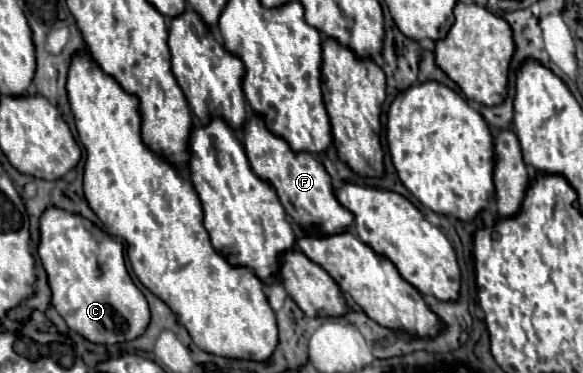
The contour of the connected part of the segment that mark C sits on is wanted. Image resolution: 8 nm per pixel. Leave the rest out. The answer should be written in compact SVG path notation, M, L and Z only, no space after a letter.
M48 207L48 211L44 211L40 217L38 255L48 275L48 285L52 291L52 307L66 321L68 329L80 333L88 341L108 343L108 345L132 341L144 333L144 329L150 323L148 303L126 271L124 249L120 239L112 239L108 233L104 233L100 227L96 227L90 219L84 219L82 215L60 211L60 207Z

